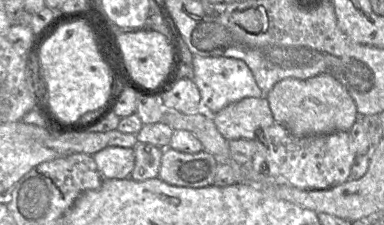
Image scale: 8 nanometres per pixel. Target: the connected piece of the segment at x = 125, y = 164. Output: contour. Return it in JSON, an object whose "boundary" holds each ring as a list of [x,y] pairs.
{"boundary":[[[109,146],[92,156],[104,179],[128,178],[135,165],[132,148]]]}

